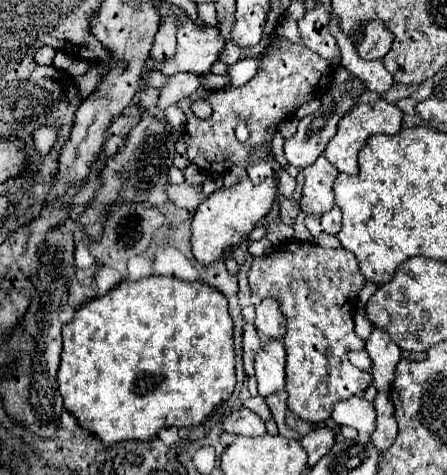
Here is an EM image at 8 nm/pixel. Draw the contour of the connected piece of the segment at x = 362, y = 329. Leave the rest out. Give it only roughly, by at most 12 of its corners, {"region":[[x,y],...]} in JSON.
{"region":[[364,309],[354,314],[354,331],[367,340],[373,327]]}

